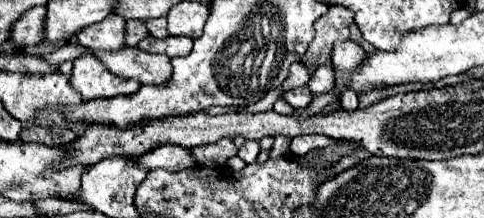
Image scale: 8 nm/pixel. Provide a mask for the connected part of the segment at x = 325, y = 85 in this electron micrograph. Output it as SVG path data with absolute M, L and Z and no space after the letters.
M330 64L319 67L308 82L312 94L330 91L335 86L334 72Z

